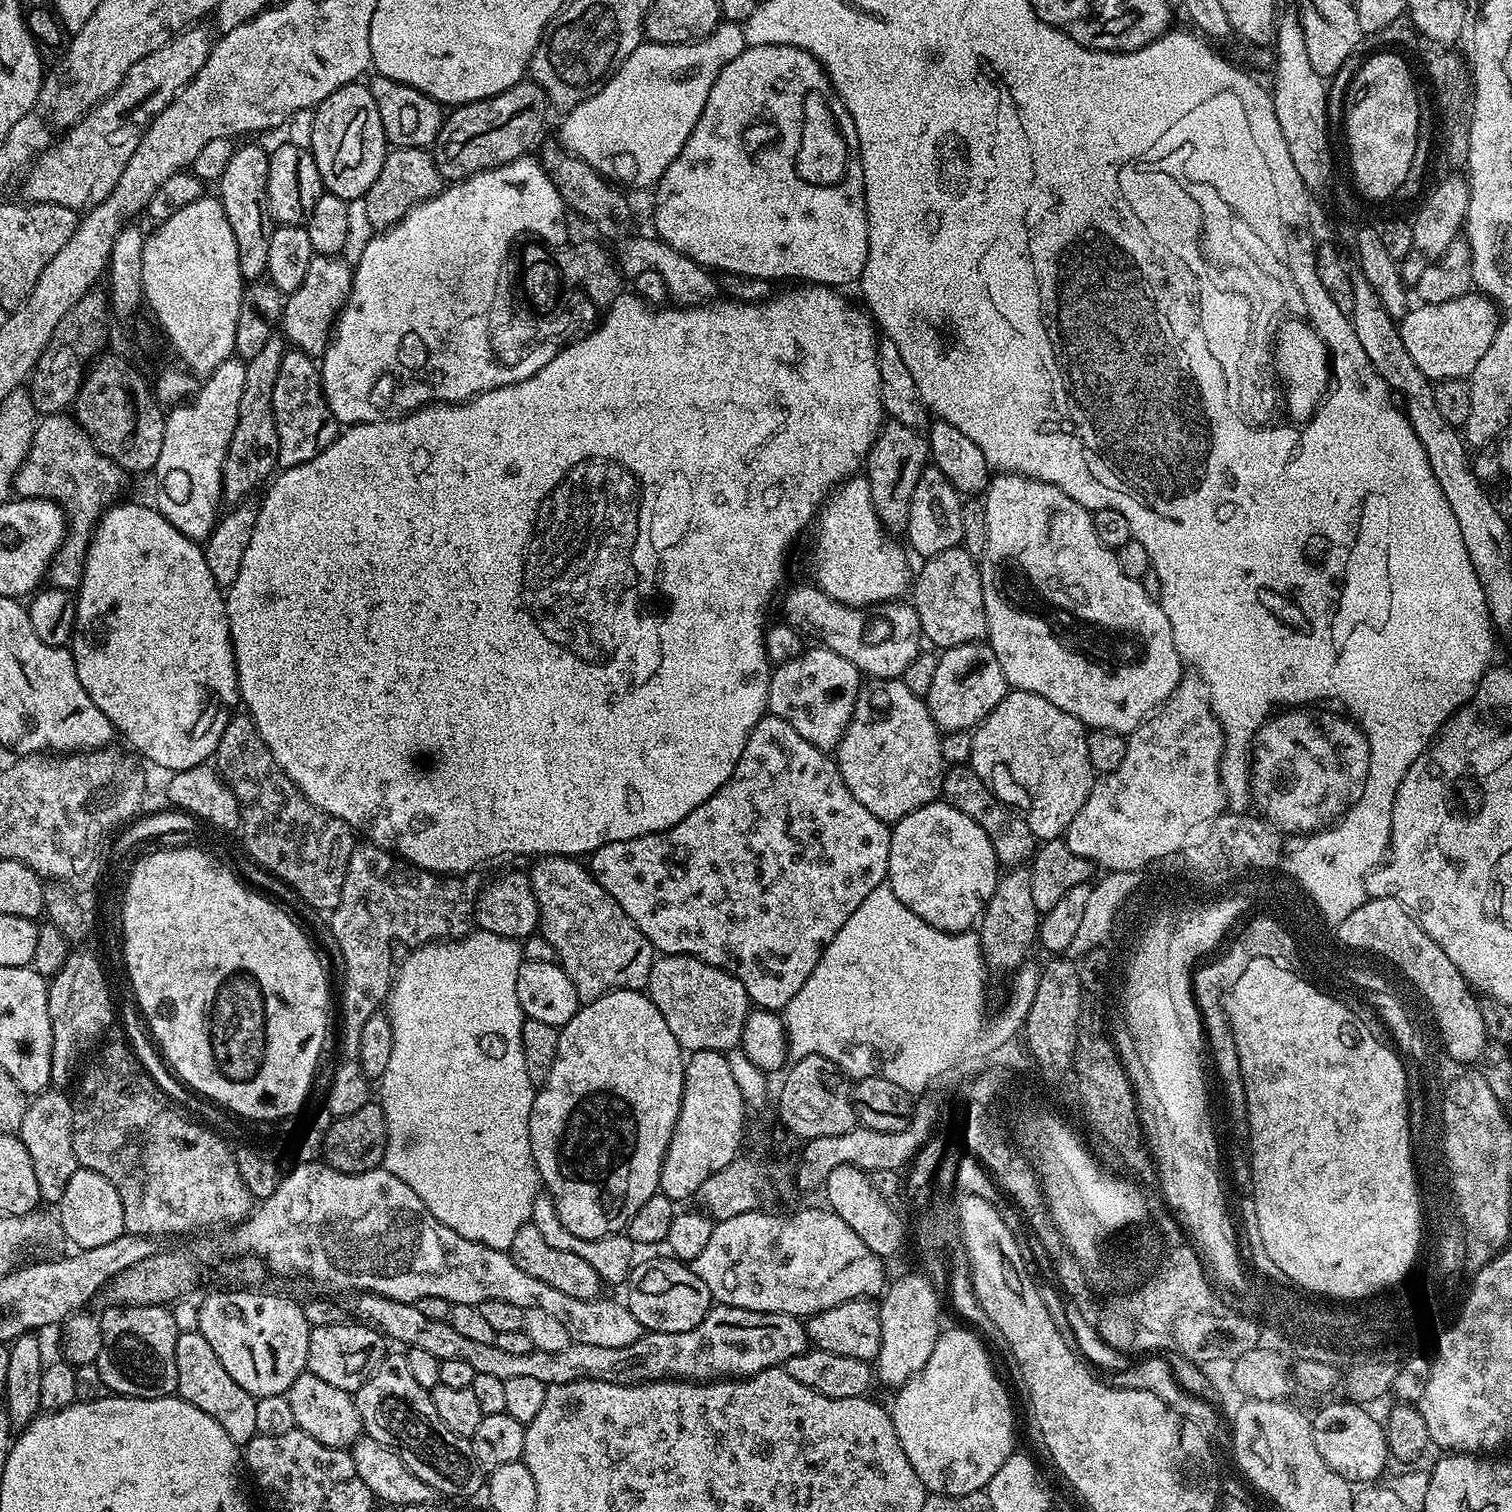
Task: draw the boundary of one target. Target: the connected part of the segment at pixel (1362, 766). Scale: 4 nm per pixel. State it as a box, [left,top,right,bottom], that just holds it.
[1250,706,1370,834]

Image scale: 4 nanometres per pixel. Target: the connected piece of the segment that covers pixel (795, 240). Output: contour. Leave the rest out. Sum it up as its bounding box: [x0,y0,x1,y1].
[654,44,870,286]

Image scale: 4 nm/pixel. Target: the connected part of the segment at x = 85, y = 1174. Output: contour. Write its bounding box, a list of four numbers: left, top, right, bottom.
[58,1167,126,1249]

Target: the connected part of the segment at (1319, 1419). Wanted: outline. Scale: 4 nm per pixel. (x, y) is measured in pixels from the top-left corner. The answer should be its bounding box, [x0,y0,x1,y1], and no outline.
[1311,1402,1390,1486]

